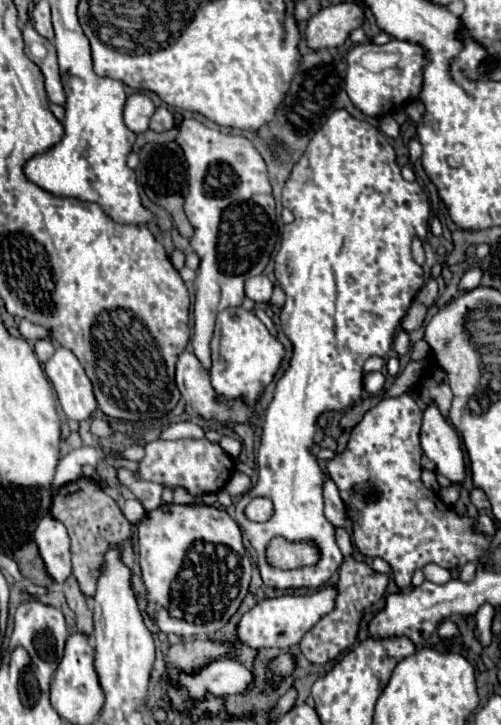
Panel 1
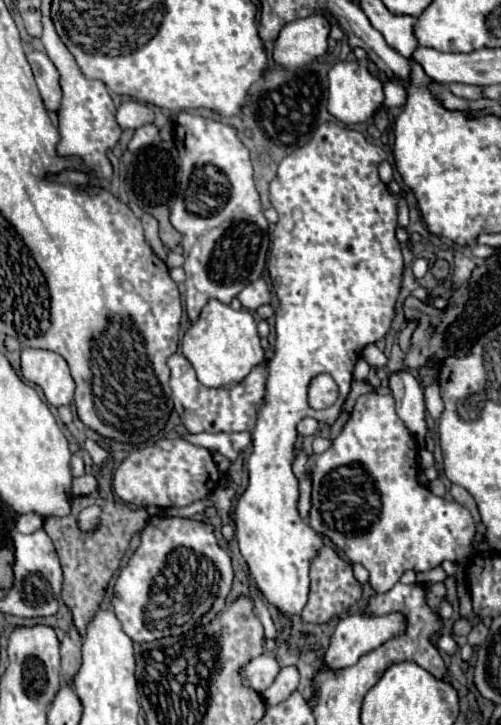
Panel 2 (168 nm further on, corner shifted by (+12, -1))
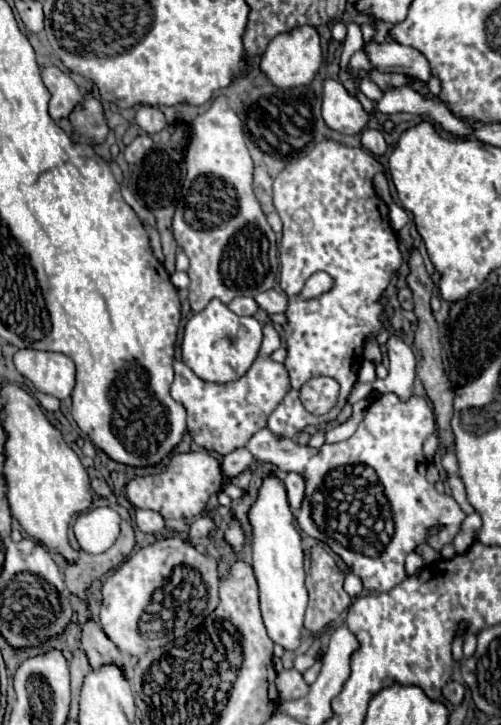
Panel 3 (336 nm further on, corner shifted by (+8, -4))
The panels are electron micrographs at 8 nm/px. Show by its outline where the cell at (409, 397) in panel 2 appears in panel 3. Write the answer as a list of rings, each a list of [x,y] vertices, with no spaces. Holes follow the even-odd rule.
[[[396,334],[388,338],[388,376],[384,380],[374,380],[372,384],[356,384],[348,402],[354,404],[370,396],[370,390],[378,390],[382,394],[396,394],[400,400],[408,400],[414,394],[414,378],[416,378],[416,358],[412,348]]]

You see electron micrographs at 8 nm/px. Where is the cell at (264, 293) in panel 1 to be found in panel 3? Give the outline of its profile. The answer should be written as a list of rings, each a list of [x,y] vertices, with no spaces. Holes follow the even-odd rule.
[[[264,290],[264,292],[260,292],[254,300],[256,300],[258,306],[260,306],[262,310],[266,310],[268,314],[284,312],[286,306],[288,306],[286,296],[284,296],[282,292],[278,292],[278,290]]]

